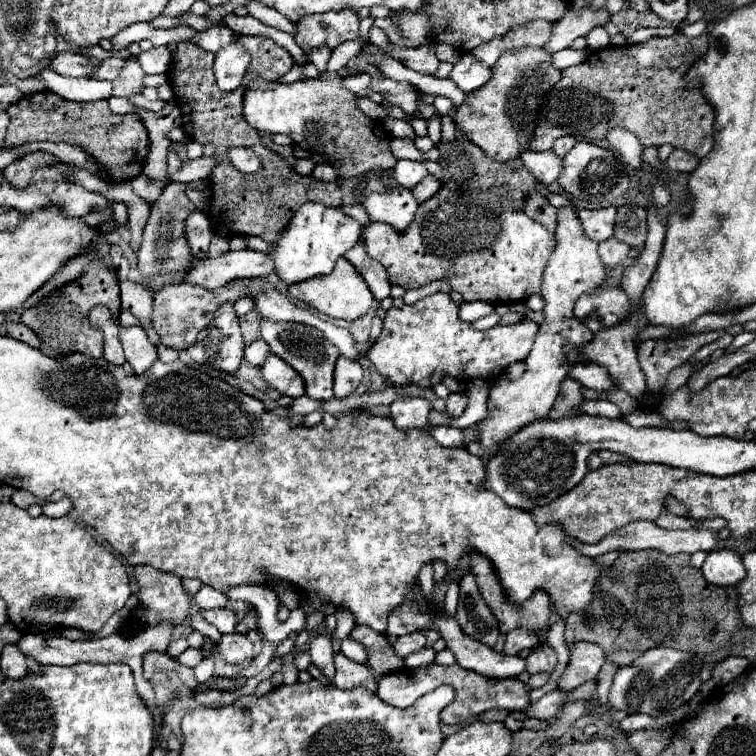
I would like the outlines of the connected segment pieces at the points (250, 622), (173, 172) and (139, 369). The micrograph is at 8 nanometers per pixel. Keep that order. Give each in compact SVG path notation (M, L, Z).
M249 612L236 626L237 633L246 633L257 628L257 616L254 612Z
M169 152L169 176L171 182L197 182L211 176L213 168L217 166L217 156L201 156L191 162L181 162L175 152Z
M141 326L121 328L119 340L125 350L125 360L131 364L135 374L143 374L143 370L147 370L157 360L155 346L149 342Z

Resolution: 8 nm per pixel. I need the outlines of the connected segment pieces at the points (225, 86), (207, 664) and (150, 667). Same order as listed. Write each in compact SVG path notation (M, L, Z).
M233 40L229 46L215 52L213 72L219 88L225 92L235 90L245 76L249 60L251 60L251 54L245 50L245 46L239 40Z
M203 658L203 660L193 668L195 678L197 678L199 682L207 682L207 680L213 676L213 666L215 666L215 660L213 660L213 658Z
M147 652L143 658L143 670L145 670L145 678L149 680L155 672L169 672L177 668L177 660L171 660L167 654L163 652Z

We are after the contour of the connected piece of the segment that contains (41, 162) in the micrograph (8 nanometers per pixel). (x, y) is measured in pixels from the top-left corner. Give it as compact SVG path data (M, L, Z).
M33 152L33 154L27 154L27 156L15 160L13 164L9 164L3 170L3 174L5 174L5 178L9 178L9 182L15 188L25 188L29 184L31 176L35 174L35 170L51 166L55 162L57 162L55 156L49 152Z

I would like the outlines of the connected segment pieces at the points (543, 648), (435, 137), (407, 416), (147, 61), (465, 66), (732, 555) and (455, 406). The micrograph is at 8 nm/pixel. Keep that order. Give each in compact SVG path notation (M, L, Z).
M539 644L531 650L531 654L525 658L527 662L527 672L535 674L535 672L551 672L557 664L557 654L553 650L553 646L549 644Z
M435 116L435 118L427 120L427 124L429 124L429 132L427 132L427 136L429 136L429 138L433 140L433 144L437 146L437 144L439 144L439 138L441 138L441 118Z
M401 396L391 404L391 418L401 428L427 428L431 402L421 396Z
M159 46L142 51L137 58L147 75L159 75L169 69L172 60L169 53L166 46Z
M463 56L461 62L457 62L453 66L453 70L449 74L449 80L453 80L459 90L473 92L479 86L483 86L483 82L487 82L487 76L491 76L491 68L475 62L469 56Z
M713 550L707 554L701 572L709 584L733 586L745 576L741 556L733 550Z
M451 392L447 398L447 414L449 416L461 416L467 406L467 394L465 392Z

